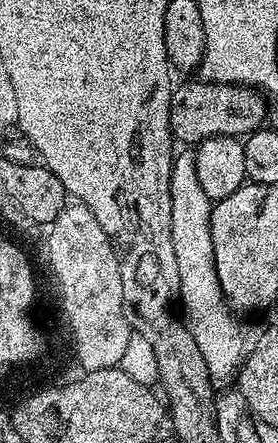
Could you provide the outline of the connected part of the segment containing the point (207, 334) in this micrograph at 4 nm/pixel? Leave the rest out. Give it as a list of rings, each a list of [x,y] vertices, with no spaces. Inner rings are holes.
[[[179,153],[172,159],[170,176],[170,231],[173,239],[173,256],[177,256],[177,276],[179,277],[179,302],[181,314],[187,323],[187,329],[193,336],[197,348],[201,348],[201,356],[205,356],[205,368],[209,368],[212,379],[230,379],[240,369],[245,358],[243,334],[239,331],[239,322],[226,298],[221,292],[221,284],[217,280],[217,264],[213,260],[213,236],[211,235],[211,208],[213,199],[205,196],[198,181],[194,153]]]

